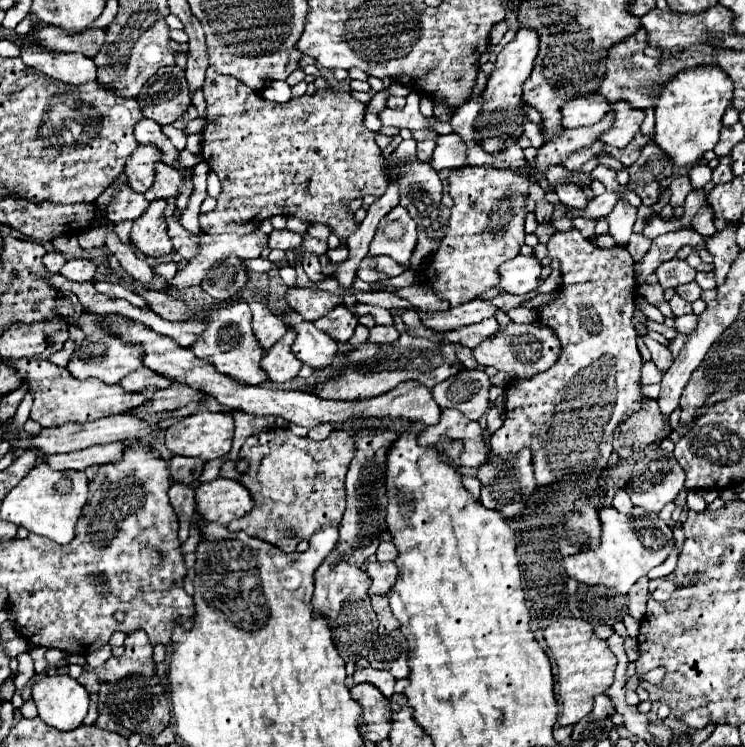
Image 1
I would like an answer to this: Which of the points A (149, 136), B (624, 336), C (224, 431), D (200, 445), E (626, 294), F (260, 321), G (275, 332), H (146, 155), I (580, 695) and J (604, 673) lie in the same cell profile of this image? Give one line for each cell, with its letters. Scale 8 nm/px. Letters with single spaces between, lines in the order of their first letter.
A
B E
C D
F G
H
I J

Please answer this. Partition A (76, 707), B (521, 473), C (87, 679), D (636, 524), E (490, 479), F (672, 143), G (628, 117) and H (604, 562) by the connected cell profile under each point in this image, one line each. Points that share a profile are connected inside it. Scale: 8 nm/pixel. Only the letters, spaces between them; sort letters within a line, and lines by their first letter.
A
B E
C
D H
F
G

